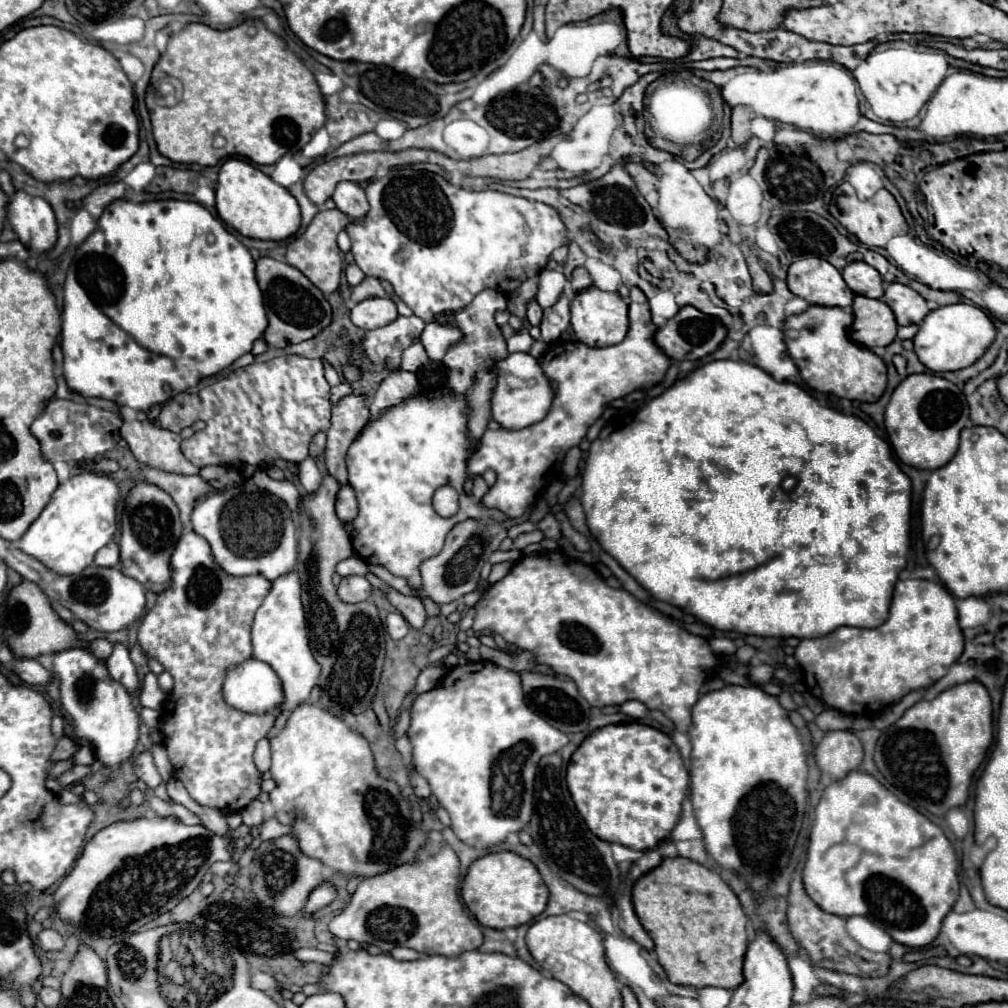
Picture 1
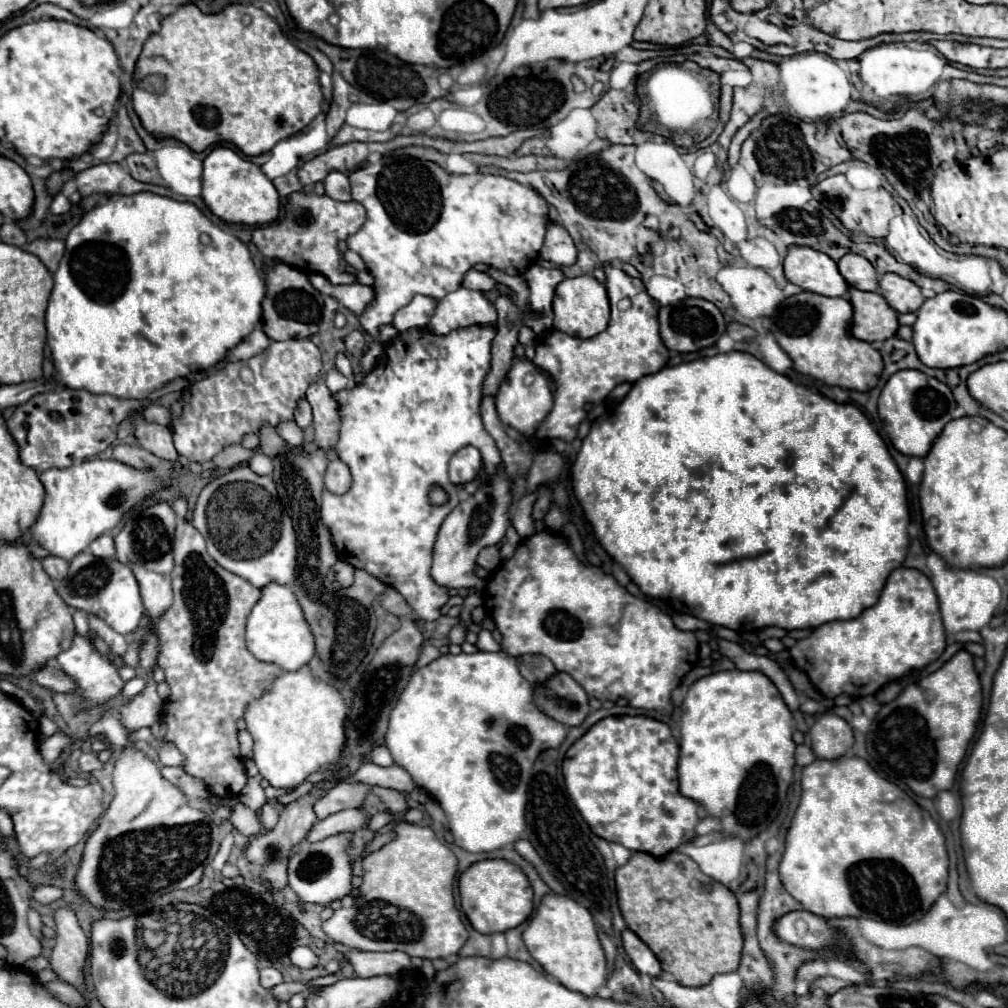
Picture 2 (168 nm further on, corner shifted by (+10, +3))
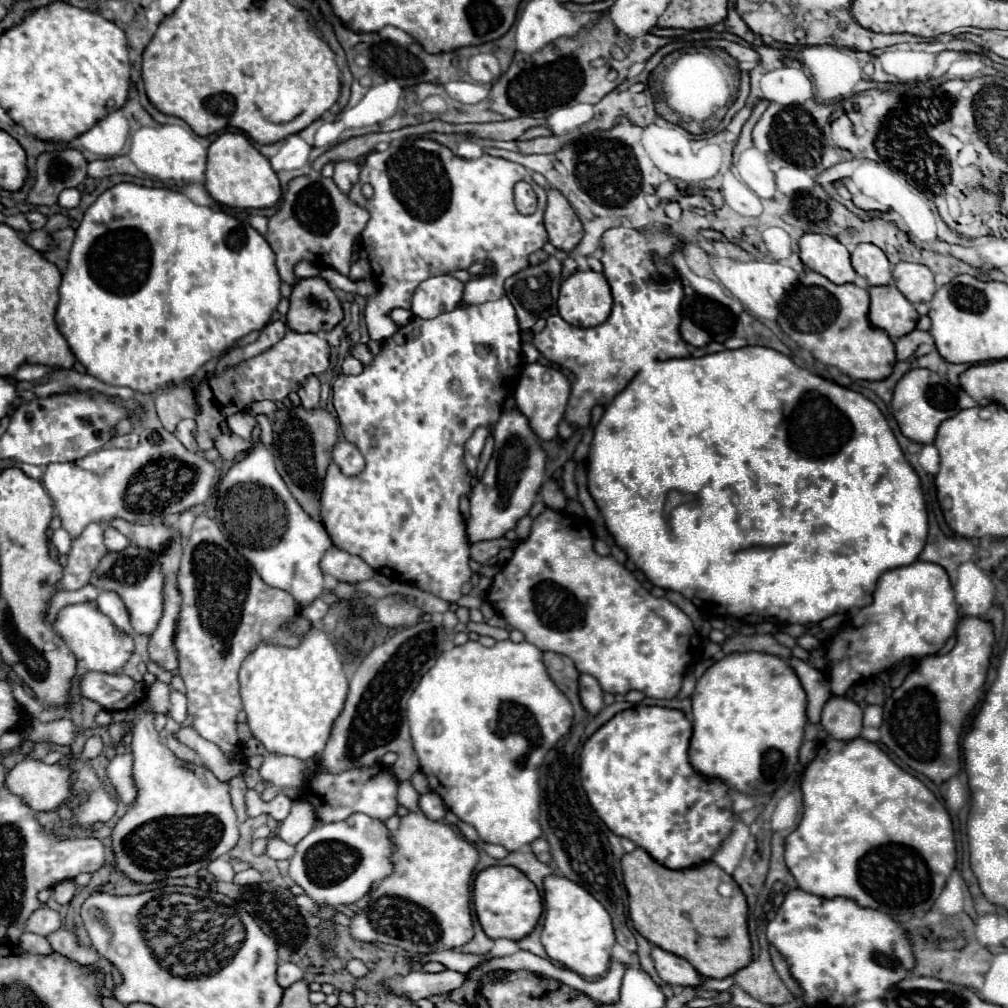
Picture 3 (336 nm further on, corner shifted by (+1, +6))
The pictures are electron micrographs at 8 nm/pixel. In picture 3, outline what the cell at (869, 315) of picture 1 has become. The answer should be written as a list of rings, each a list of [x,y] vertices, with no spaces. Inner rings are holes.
[[[896,286],[870,288],[870,322],[888,332],[890,338],[904,336],[916,328],[918,312]]]

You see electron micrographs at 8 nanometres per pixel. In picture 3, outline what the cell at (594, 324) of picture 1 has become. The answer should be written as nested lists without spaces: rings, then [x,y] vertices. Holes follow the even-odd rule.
[[[578,270],[562,282],[558,314],[572,326],[598,326],[612,310],[612,294],[604,274]]]

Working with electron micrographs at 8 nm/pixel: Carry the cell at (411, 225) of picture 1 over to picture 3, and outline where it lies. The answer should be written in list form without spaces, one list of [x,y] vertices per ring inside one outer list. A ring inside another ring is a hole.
[[[430,138],[392,142],[386,152],[370,152],[360,170],[360,180],[348,196],[370,214],[362,242],[372,264],[374,280],[380,286],[380,292],[370,296],[366,308],[368,334],[376,342],[394,336],[398,328],[388,314],[394,308],[410,308],[412,294],[420,282],[432,276],[468,270],[474,262],[490,260],[498,268],[495,284],[490,274],[474,276],[466,284],[462,304],[498,300],[505,294],[505,280],[526,268],[528,256],[548,242],[542,222],[546,190],[532,180],[528,168],[488,154],[466,160]],[[518,180],[530,182],[538,196],[538,210],[532,216],[522,216],[514,206],[512,188]],[[364,182],[374,188],[370,200],[360,192]]]

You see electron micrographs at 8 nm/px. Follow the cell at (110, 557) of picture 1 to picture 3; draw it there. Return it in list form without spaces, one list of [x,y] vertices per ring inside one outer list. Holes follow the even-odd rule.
[[[108,526],[106,532],[104,532],[104,544],[106,544],[108,550],[120,552],[120,550],[124,550],[130,544],[130,540],[126,540],[126,536],[122,536],[122,532],[118,532],[116,528]]]

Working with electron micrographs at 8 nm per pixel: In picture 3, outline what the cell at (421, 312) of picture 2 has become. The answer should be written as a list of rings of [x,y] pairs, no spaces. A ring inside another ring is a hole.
[[[446,274],[424,280],[412,298],[412,314],[420,318],[434,318],[442,312],[454,310],[464,294],[464,282]]]

